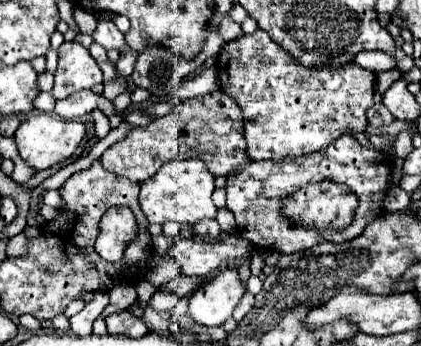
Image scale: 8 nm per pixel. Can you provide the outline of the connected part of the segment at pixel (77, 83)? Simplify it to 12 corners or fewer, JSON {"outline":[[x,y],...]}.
{"outline":[[78,41],[58,47],[52,97],[100,83],[100,67]]}

